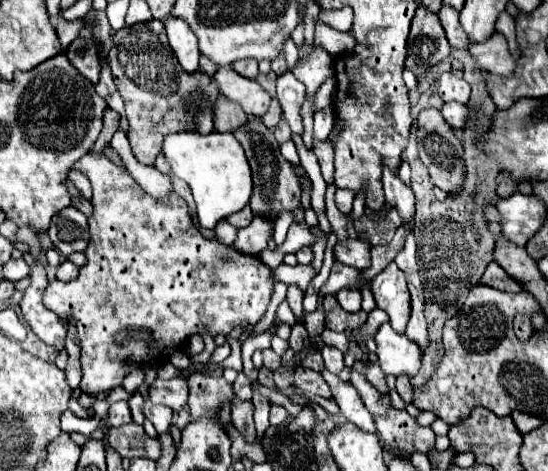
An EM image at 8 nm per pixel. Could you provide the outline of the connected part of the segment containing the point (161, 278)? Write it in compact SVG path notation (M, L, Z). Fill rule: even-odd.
M88 153L80 161L76 161L76 171L84 173L94 189L92 205L94 205L94 217L88 219L90 225L90 241L84 251L88 263L80 267L80 273L76 279L68 283L48 283L42 303L58 313L66 323L72 317L78 329L78 343L82 347L82 383L80 389L98 395L108 389L114 389L122 383L124 377L124 365L130 363L164 363L168 361L170 353L182 349L184 339L188 339L194 333L210 331L212 335L226 335L234 327L242 325L246 321L248 327L256 325L270 303L270 295L274 291L274 283L284 281L286 285L308 285L312 281L314 271L310 265L278 265L276 269L270 269L264 265L258 257L252 255L240 255L238 251L232 251L228 245L220 243L218 239L204 239L204 235L192 225L186 201L178 195L172 195L166 201L156 201L150 195L146 195L138 183L130 177L128 171L114 165L104 155ZM148 327L152 331L152 341L146 339L132 339L118 347L114 343L114 335L122 329L138 329Z

